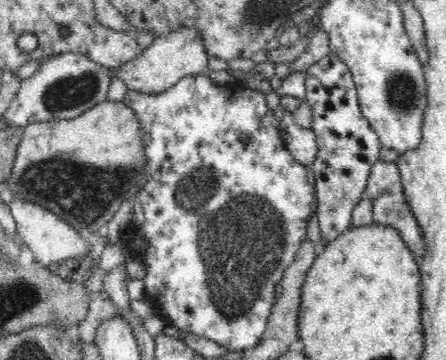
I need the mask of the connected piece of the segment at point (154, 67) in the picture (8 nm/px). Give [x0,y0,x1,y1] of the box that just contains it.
[114,28,209,94]

